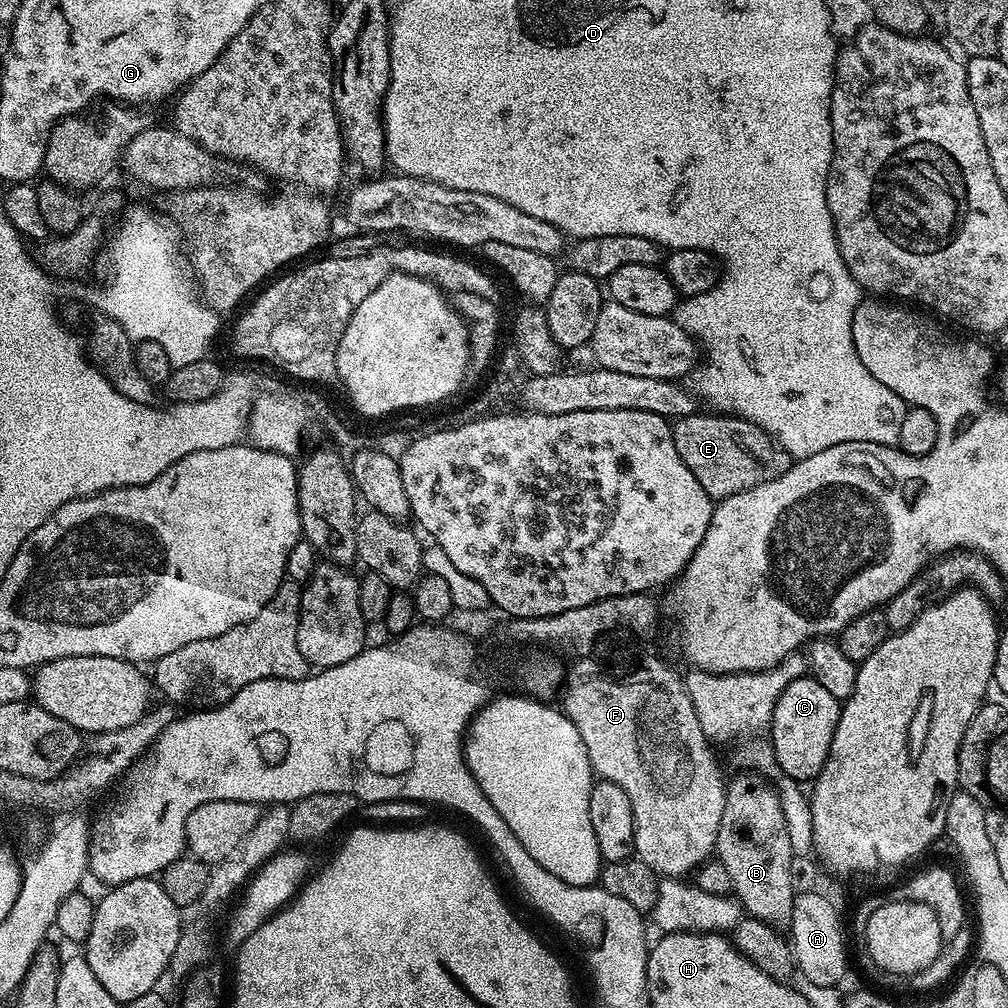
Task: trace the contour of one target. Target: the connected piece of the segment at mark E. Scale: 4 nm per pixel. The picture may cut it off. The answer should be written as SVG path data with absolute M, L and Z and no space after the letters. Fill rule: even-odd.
M727 414L700 415L679 417L671 425L672 442L686 470L690 470L690 474L698 478L698 486L702 486L702 490L706 490L713 501L723 502L754 486L774 482L774 478L782 478L782 474L792 468L793 457L749 420Z

